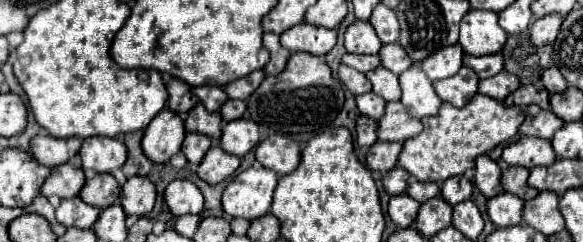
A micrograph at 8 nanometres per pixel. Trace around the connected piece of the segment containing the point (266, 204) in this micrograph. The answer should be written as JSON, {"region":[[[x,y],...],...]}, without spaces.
{"region":[[[251,167],[235,175],[223,191],[223,209],[227,215],[257,219],[271,209],[277,175],[265,167]]]}

